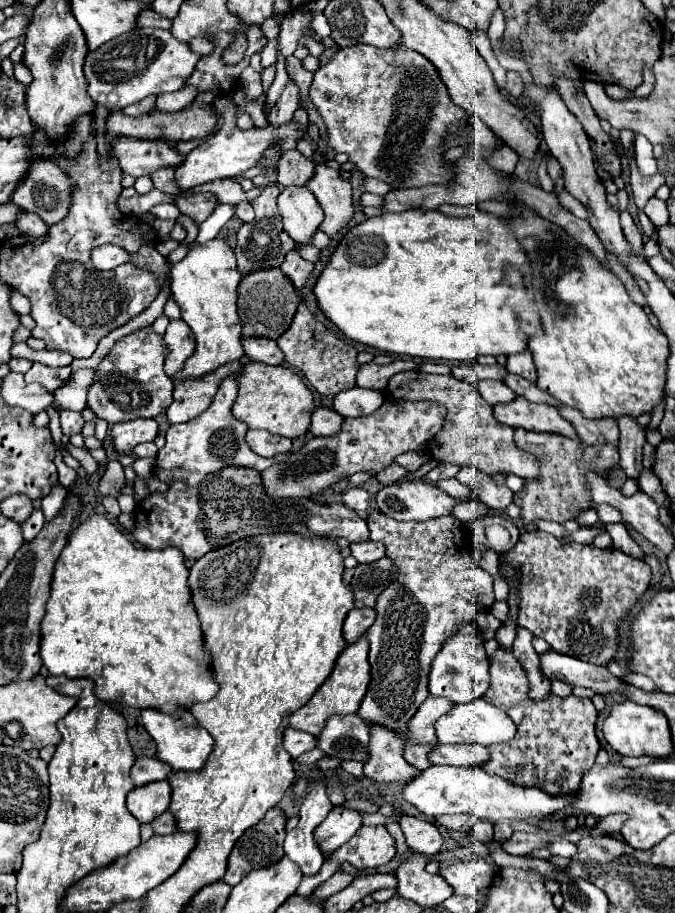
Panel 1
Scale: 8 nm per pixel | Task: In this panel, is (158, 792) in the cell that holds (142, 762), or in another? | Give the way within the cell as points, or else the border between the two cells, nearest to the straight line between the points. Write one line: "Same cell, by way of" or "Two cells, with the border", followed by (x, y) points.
Two cells, with the border (135, 788), (148, 785), (149, 783), (167, 780)

